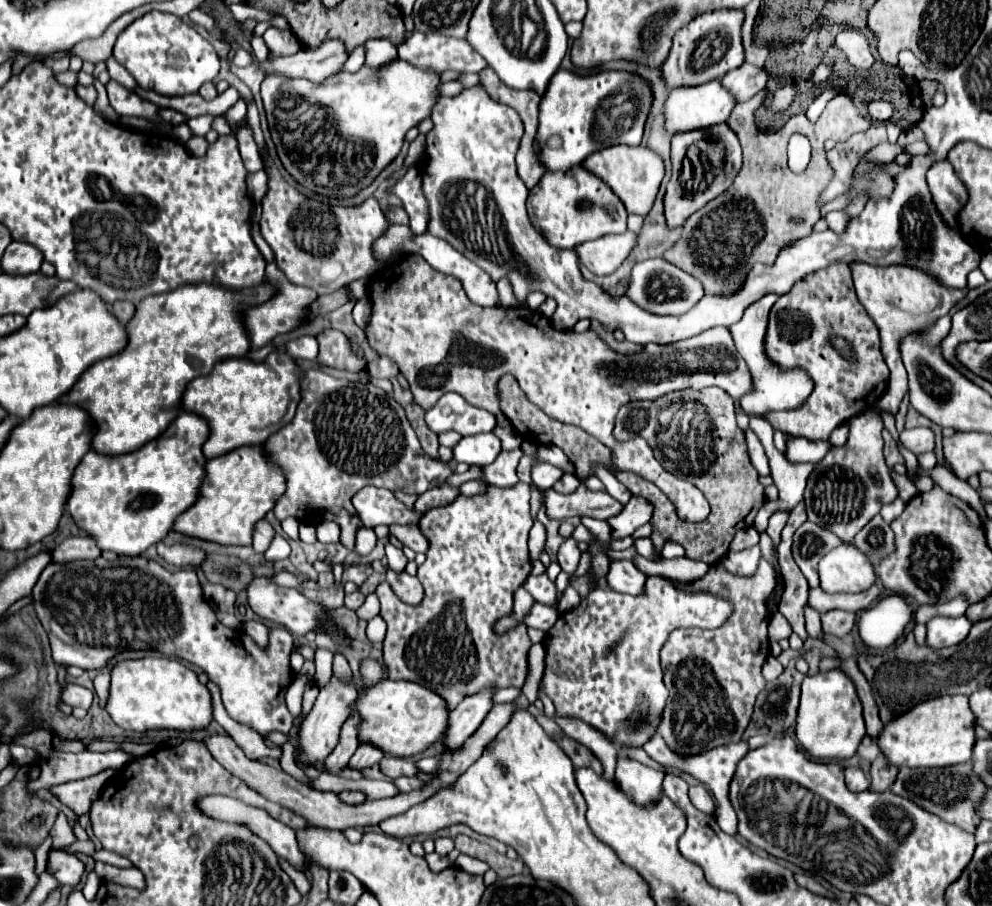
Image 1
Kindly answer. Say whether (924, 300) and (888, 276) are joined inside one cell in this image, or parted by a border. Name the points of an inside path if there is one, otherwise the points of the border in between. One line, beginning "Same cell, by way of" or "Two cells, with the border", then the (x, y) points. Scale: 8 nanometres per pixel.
Same cell, by way of (917, 299), (895, 276)

